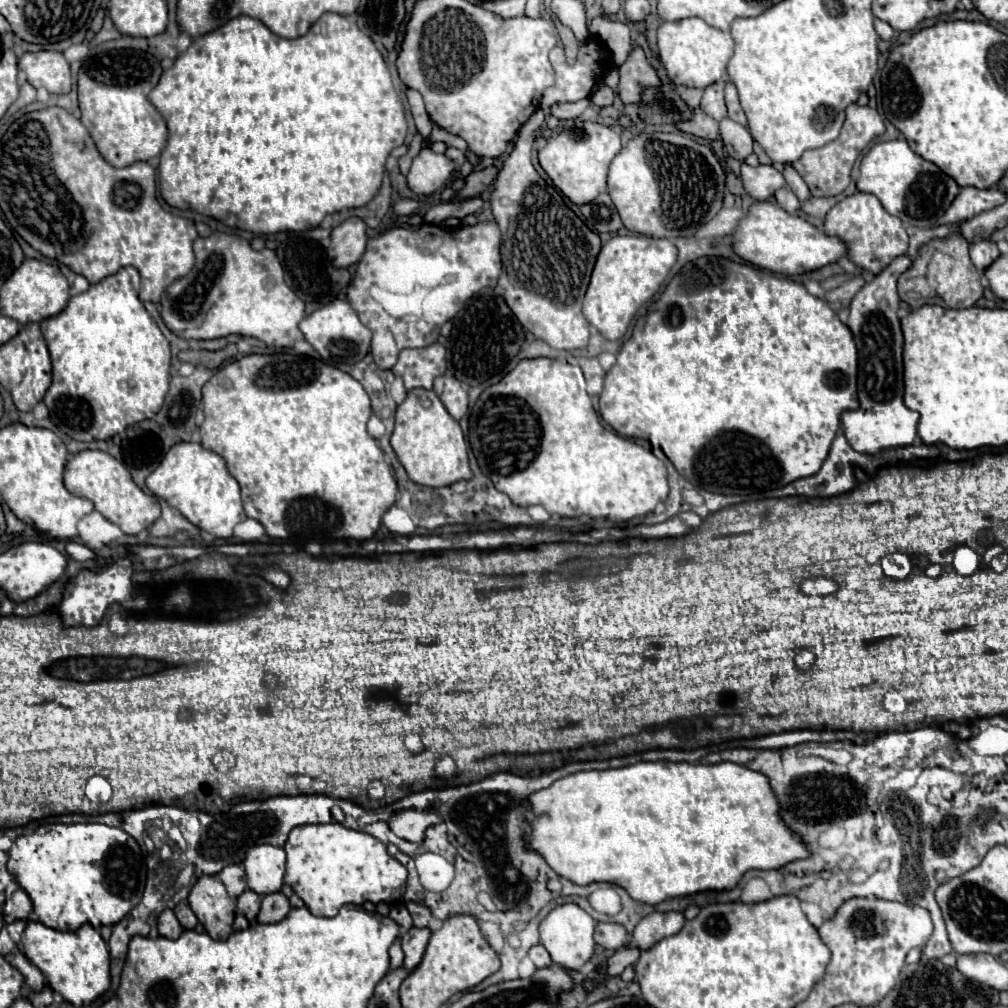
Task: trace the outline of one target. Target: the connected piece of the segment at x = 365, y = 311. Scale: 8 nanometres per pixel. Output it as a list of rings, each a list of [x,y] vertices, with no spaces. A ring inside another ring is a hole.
[[[480,222],[476,226],[460,226],[460,228],[442,228],[442,226],[434,226],[434,224],[424,224],[420,228],[390,228],[386,230],[382,236],[378,238],[372,238],[368,240],[368,246],[366,246],[366,252],[362,256],[362,260],[358,262],[358,276],[354,274],[354,280],[350,282],[348,286],[348,302],[352,304],[352,308],[356,310],[360,322],[372,330],[372,356],[374,356],[374,362],[378,364],[378,368],[382,370],[388,370],[396,364],[398,360],[398,354],[404,350],[404,348],[426,348],[430,344],[434,344],[440,336],[440,326],[446,322],[446,320],[452,320],[458,310],[464,306],[464,302],[476,294],[478,290],[490,286],[494,288],[496,286],[496,280],[500,276],[500,230],[498,230],[498,224],[496,222]]]

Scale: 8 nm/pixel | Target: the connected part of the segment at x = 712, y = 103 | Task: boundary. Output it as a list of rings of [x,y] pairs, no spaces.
[[[716,82],[704,88],[704,96],[700,102],[700,110],[712,116],[714,120],[726,118],[726,104],[724,104],[724,82]]]

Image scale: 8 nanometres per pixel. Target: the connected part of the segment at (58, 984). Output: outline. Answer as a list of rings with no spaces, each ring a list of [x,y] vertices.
[[[28,922],[26,930],[18,942],[20,952],[42,970],[48,986],[62,994],[74,1006],[88,1006],[98,996],[102,996],[110,986],[110,956],[108,946],[102,936],[84,924],[76,932],[60,932],[44,926],[42,922]]]

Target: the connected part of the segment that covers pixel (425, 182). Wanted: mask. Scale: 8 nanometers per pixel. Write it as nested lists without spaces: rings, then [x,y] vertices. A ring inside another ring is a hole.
[[[428,146],[422,148],[422,152],[414,158],[406,180],[414,194],[426,196],[434,194],[436,190],[442,190],[452,172],[454,172],[454,162],[444,154],[432,152]]]

